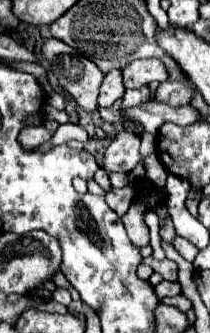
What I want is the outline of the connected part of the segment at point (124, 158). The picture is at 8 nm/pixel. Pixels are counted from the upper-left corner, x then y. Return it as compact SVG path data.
M131 131L115 135L103 155L103 169L107 173L129 173L139 161L139 137Z

